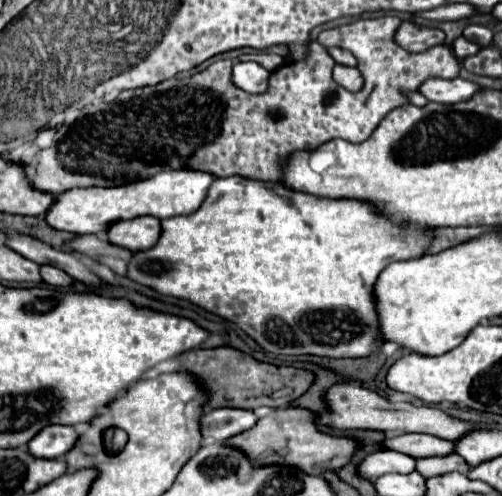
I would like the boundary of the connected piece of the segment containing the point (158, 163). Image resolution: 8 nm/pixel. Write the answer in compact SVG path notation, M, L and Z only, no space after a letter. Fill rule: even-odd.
M375 17L359 19L349 25L335 29L325 29L319 33L317 41L321 45L341 47L351 51L359 61L359 71L365 79L361 91L351 93L339 87L331 79L331 69L335 61L327 55L327 49L319 49L313 55L313 45L309 47L309 57L303 61L291 61L277 67L269 79L269 89L263 95L253 95L241 91L231 81L231 61L215 61L205 71L183 79L167 79L155 87L125 89L113 101L89 105L85 113L73 123L63 123L57 131L55 143L49 149L43 149L35 161L35 175L31 177L35 189L61 195L73 187L113 187L137 179L147 179L149 175L159 173L161 169L193 167L201 171L213 171L217 177L225 175L253 175L255 179L277 179L279 171L295 151L315 151L319 145L331 139L347 139L351 143L365 141L377 123L385 117L385 111L391 107L405 105L407 99L401 91L415 91L429 77L453 79L459 75L459 59L453 49L447 45L429 47L423 53L409 53L395 41L395 33L401 25L399 17ZM273 113L279 113L273 117Z

